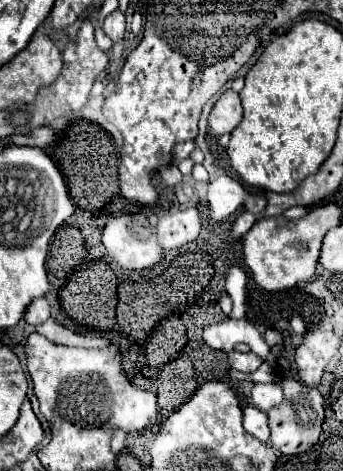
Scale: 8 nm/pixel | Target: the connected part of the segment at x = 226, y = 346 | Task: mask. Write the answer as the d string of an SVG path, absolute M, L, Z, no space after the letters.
M226 318L218 324L204 326L204 342L210 348L224 350L224 352L230 352L238 342L250 344L252 352L256 352L258 356L268 356L268 352L270 352L264 338L260 336L260 332L246 318L242 318L242 320Z

